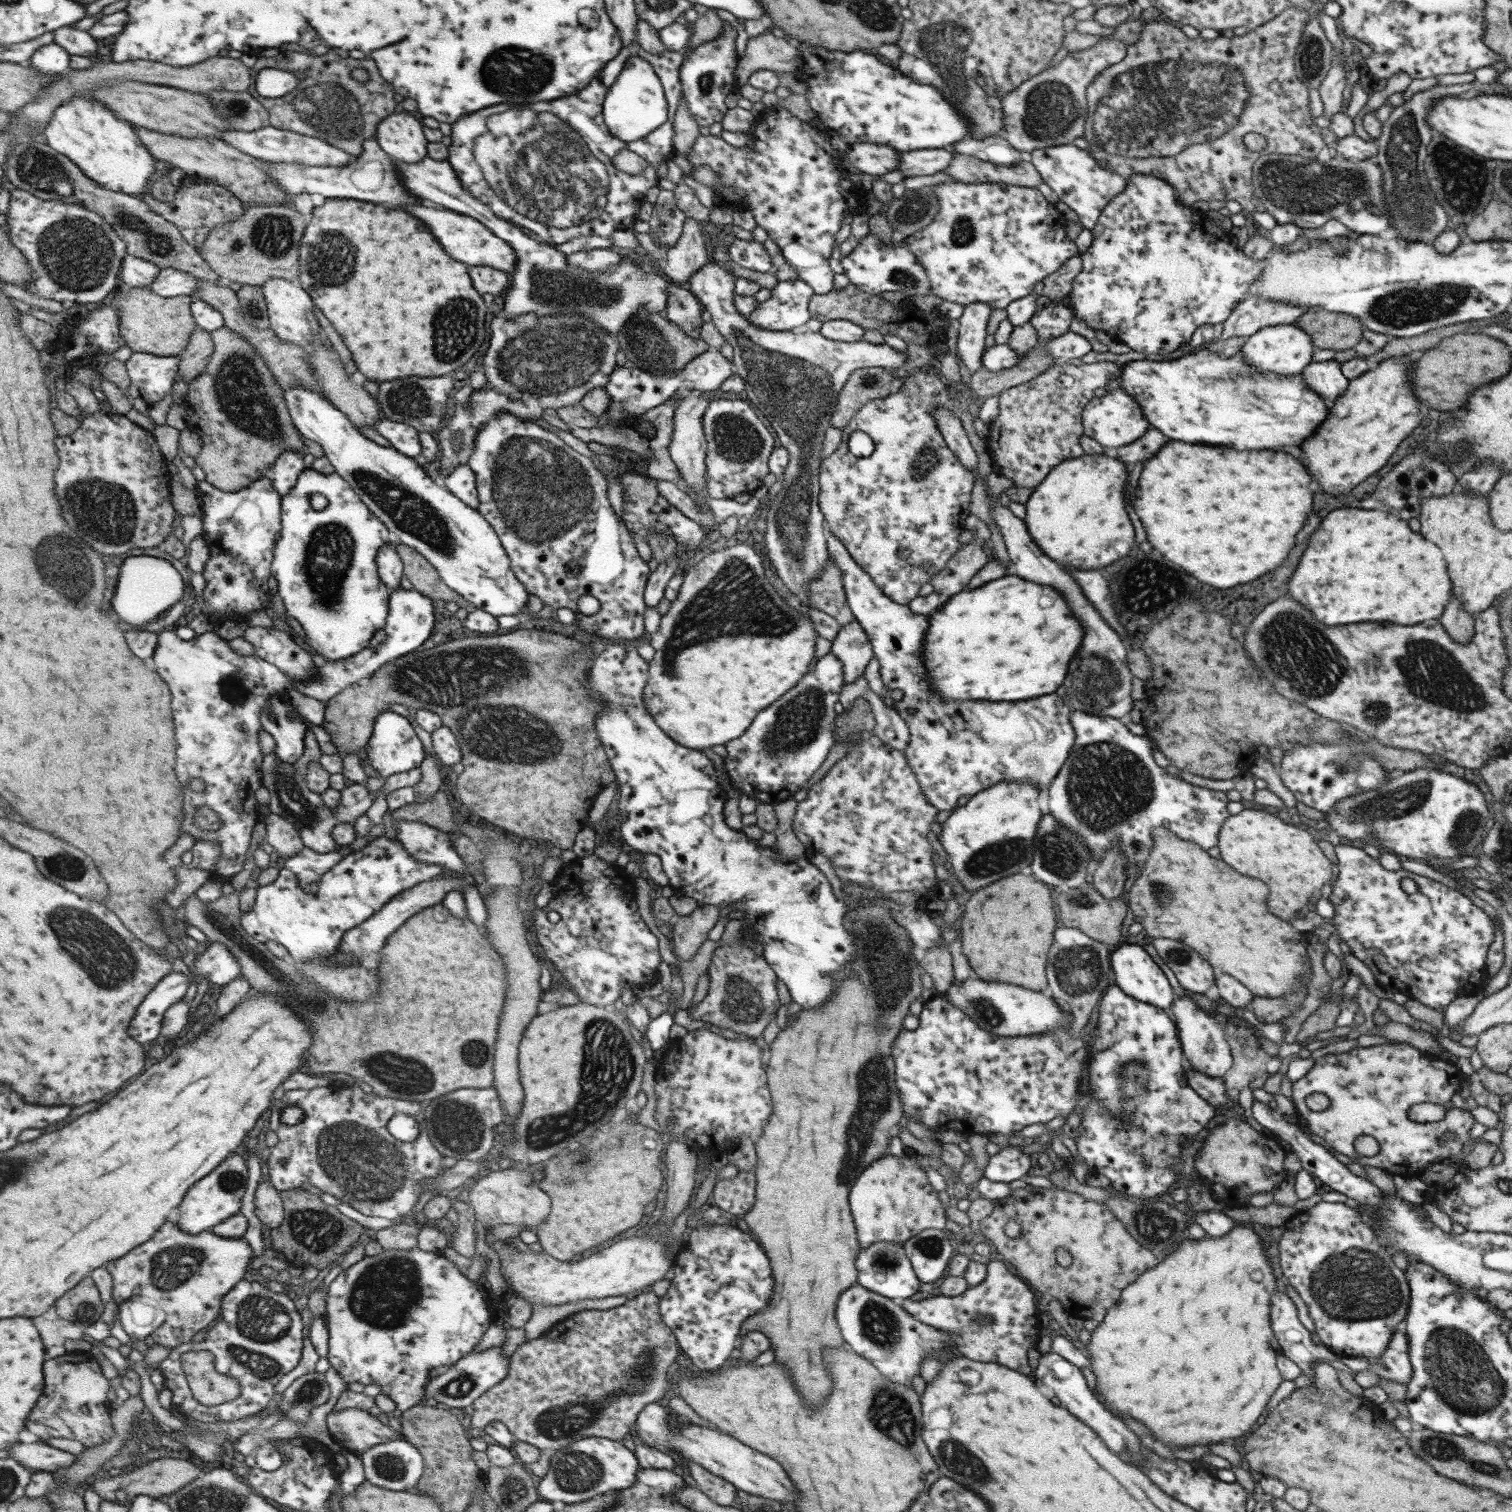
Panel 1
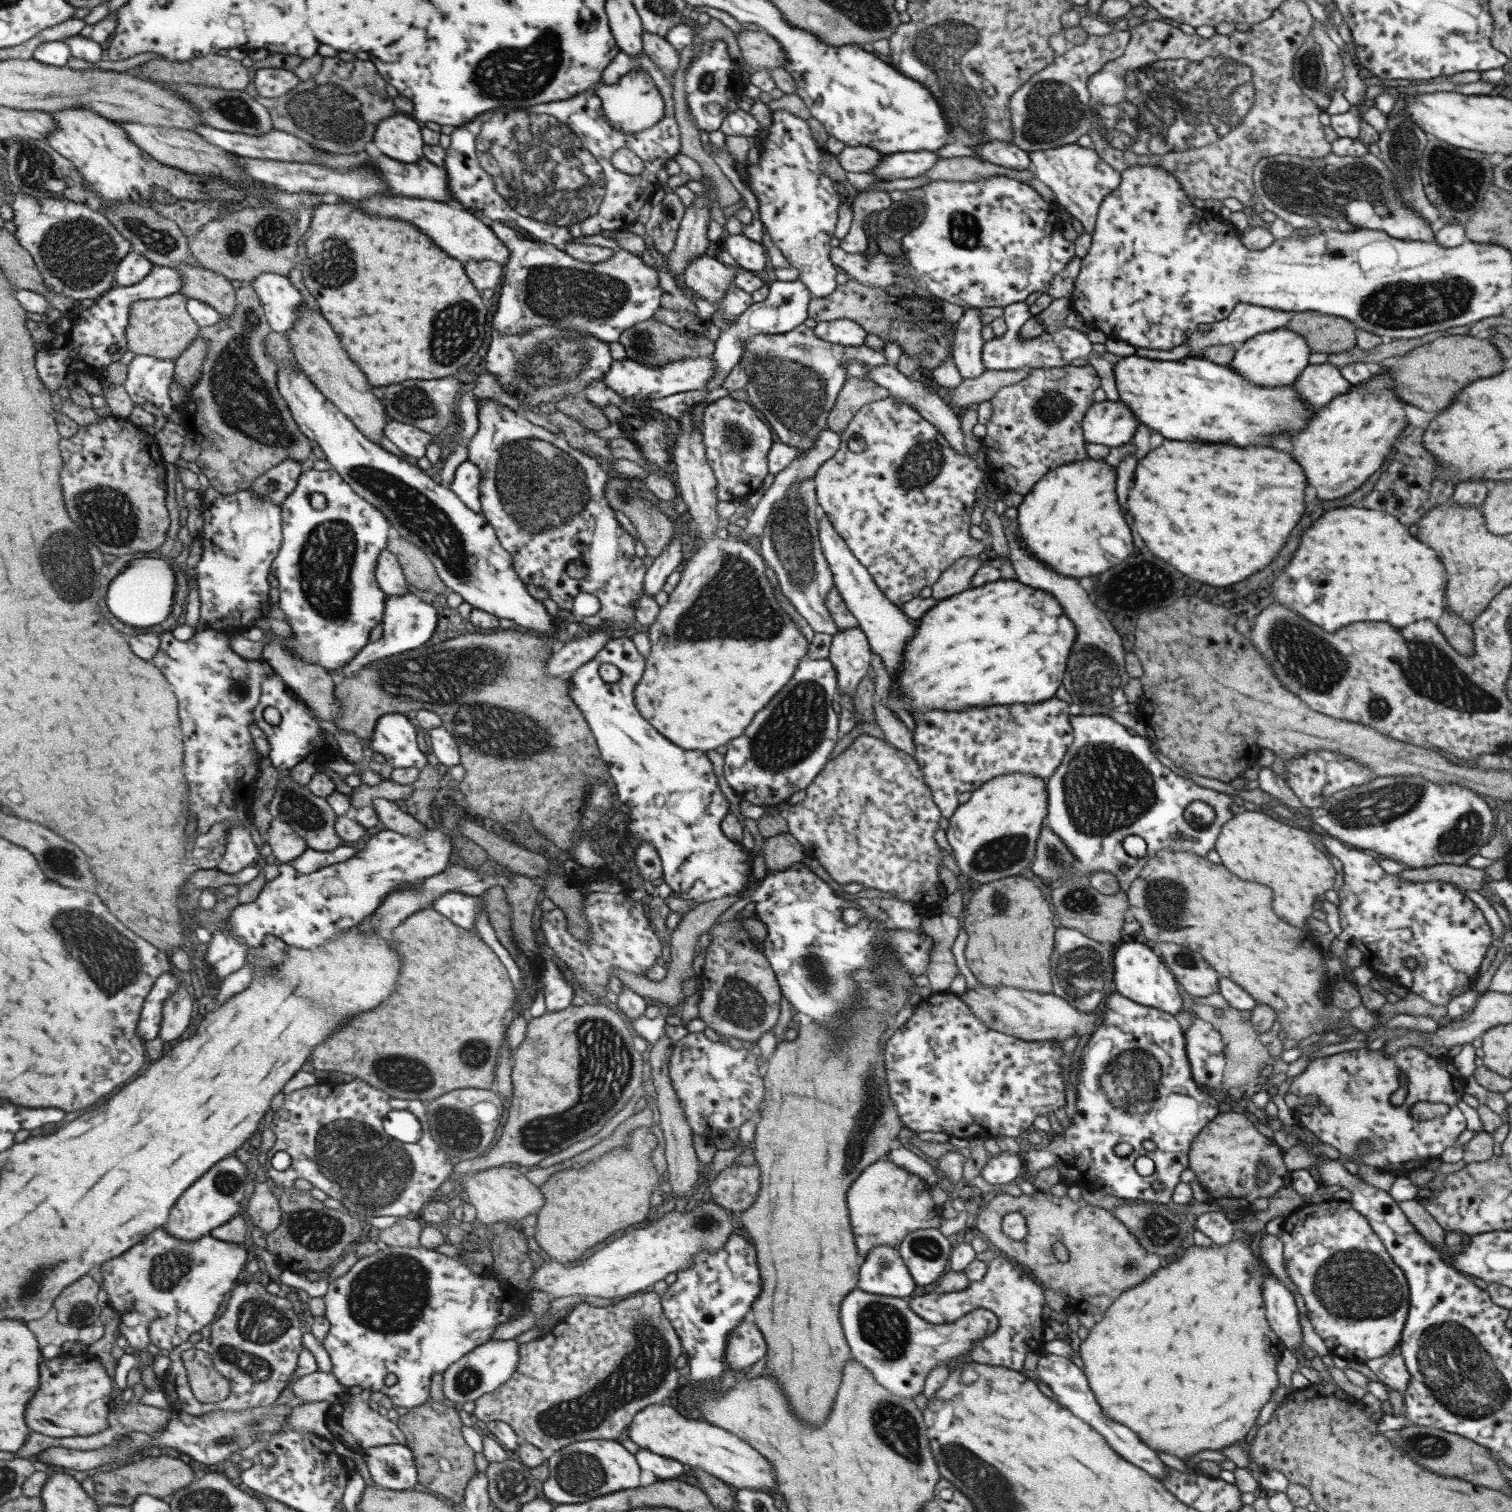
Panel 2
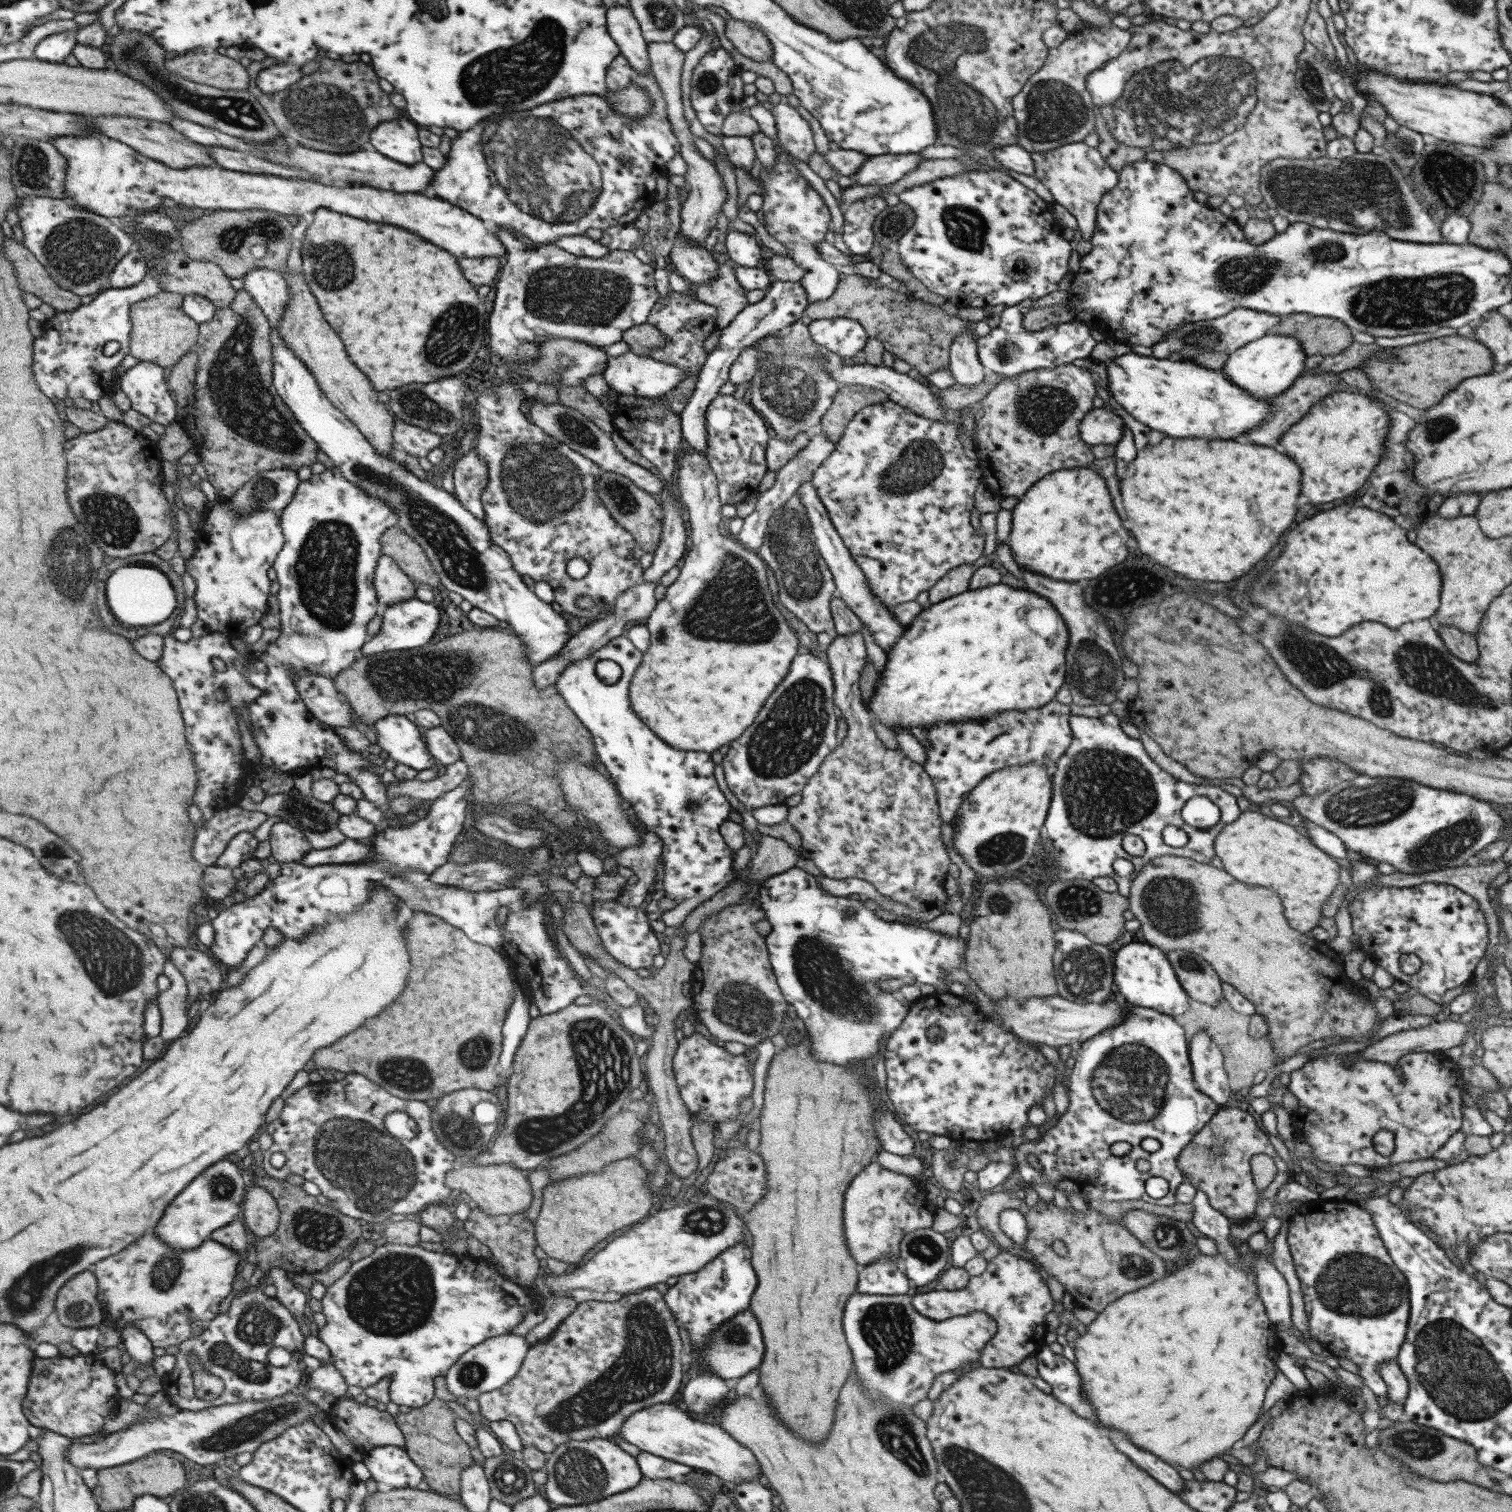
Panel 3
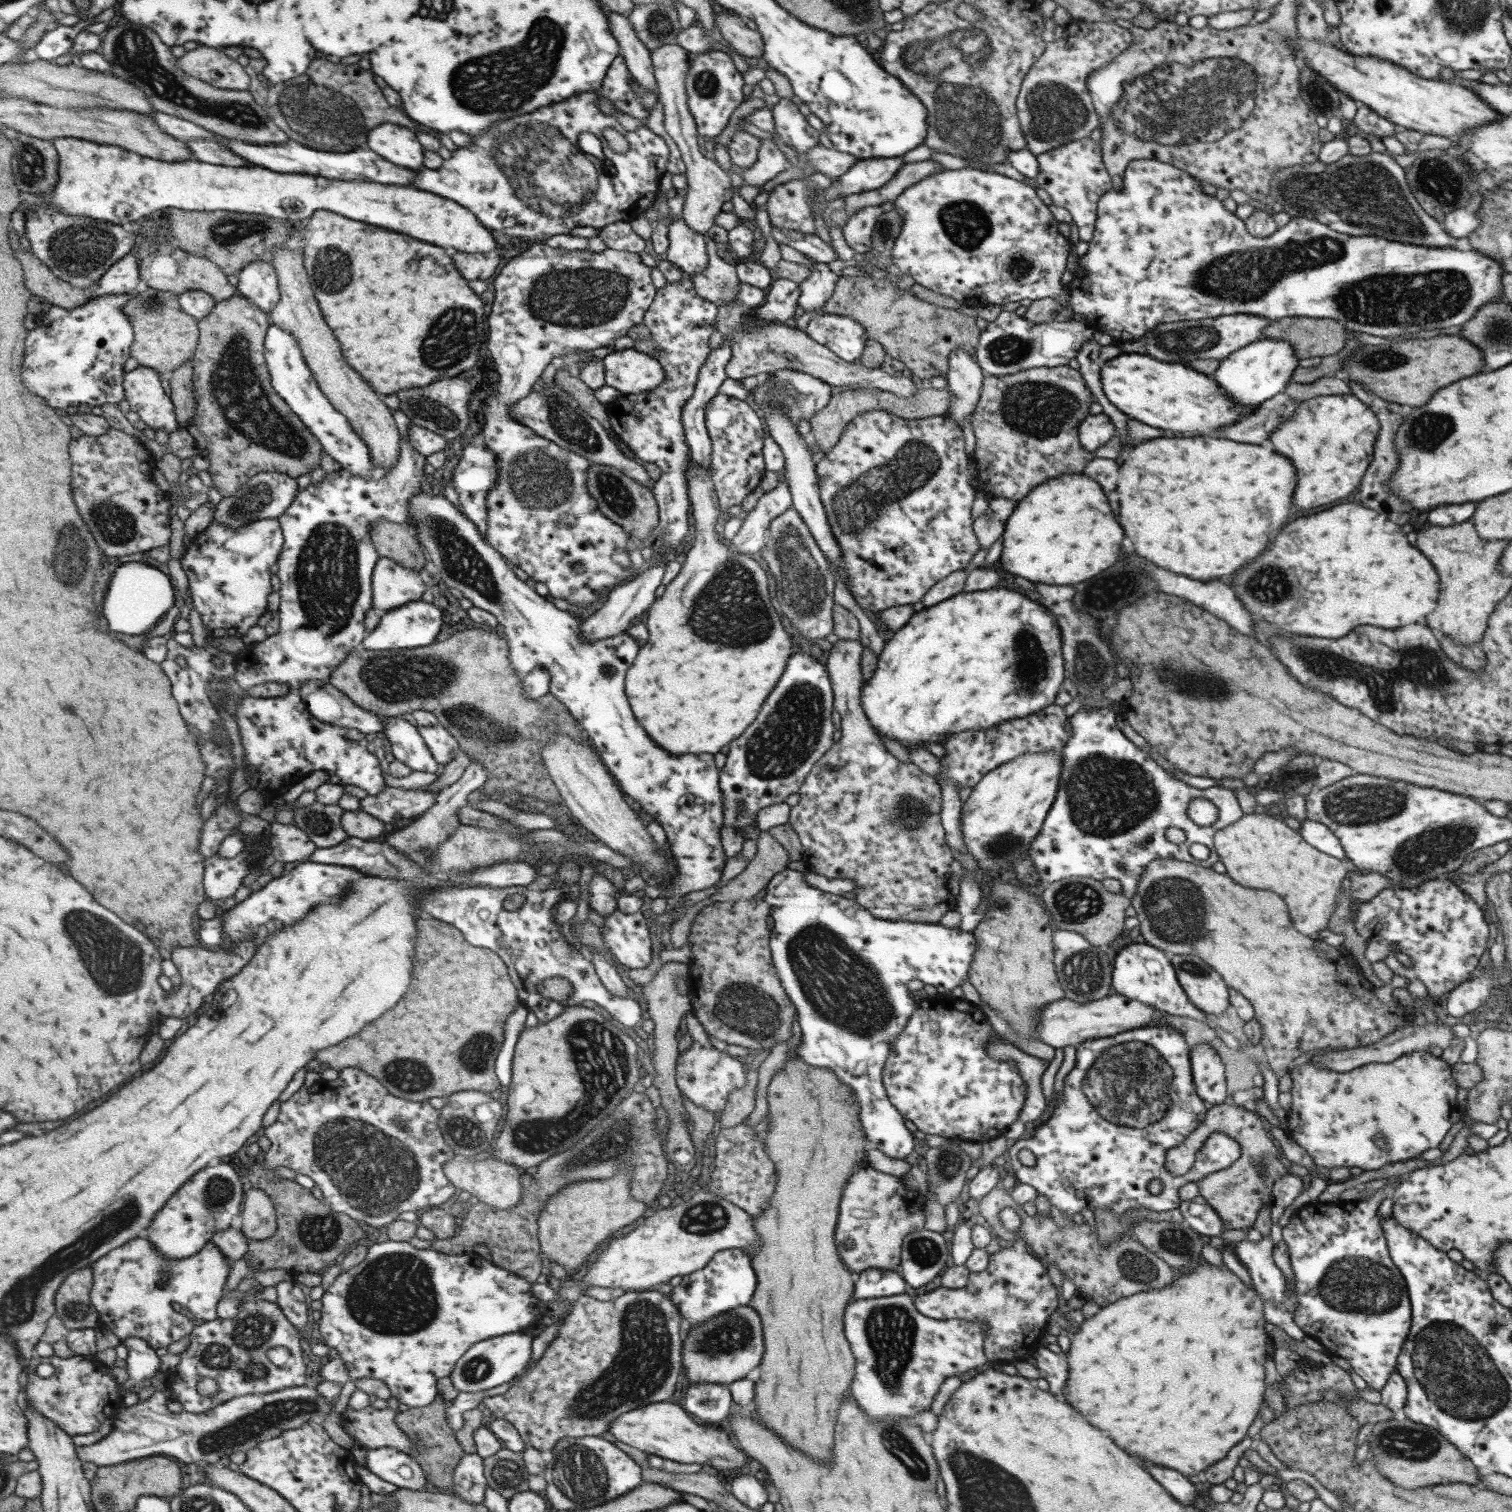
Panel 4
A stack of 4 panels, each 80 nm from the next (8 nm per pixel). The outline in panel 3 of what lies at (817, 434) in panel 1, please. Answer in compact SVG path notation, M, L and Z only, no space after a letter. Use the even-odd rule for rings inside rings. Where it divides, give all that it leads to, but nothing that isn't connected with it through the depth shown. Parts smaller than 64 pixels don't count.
M678 232L668 256L678 275L691 287L696 288L699 284L704 284L718 276L718 263L709 253L700 244L688 242ZM800 320L791 324L782 337L767 335L759 339L758 350L766 352L768 357L760 362L750 379L751 386L745 397L747 403L767 422L770 433L778 438L794 441L801 432L816 431L839 388L822 367L830 351L811 340ZM797 491L769 518L757 554L773 571L779 602L801 620L812 633L833 631L834 624L829 603L831 597L836 595L836 588L832 581L832 574L816 549L811 525L807 521L805 507L801 504L800 494Z

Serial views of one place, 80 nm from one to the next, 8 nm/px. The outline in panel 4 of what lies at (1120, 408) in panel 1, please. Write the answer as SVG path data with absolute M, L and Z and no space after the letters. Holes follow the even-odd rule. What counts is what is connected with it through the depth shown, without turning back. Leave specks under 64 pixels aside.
M1105 414L1088 415L1078 424L1077 440L1087 452L1093 452L1111 440L1113 424Z

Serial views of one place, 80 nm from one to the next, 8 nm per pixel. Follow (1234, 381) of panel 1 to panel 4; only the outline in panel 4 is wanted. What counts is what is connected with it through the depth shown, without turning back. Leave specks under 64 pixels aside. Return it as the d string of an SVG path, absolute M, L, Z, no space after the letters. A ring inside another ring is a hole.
M1123 351L1104 361L1099 372L1103 394L1107 394L1107 400L1113 406L1141 424L1171 430L1177 436L1181 436L1183 432L1193 436L1199 436L1201 432L1217 434L1219 428L1229 426L1255 410L1237 406L1235 401L1227 398L1227 394L1223 394L1211 378L1212 375L1203 374L1188 365L1159 362L1143 353Z

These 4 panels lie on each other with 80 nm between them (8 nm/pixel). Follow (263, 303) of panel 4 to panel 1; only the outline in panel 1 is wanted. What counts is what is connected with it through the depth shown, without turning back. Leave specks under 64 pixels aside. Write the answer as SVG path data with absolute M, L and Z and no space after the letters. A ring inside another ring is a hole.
M274 278L262 285L266 294L268 310L270 314L270 328L279 338L292 342L304 349L314 344L314 338L321 333L321 324L315 316L314 298L300 283L291 282L285 278Z

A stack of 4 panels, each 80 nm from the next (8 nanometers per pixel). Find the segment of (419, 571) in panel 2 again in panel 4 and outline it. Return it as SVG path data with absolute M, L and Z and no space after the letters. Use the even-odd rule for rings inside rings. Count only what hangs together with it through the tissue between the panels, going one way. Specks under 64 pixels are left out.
M378 521L370 530L370 538L379 557L394 559L402 566L414 566L415 570L424 572L422 568L426 564L426 558L418 540L404 524Z

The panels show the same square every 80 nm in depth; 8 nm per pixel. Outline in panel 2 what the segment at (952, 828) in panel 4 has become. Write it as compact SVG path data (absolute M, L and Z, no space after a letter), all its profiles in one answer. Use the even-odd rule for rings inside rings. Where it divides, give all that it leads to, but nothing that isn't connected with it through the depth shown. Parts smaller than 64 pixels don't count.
M1055 697L1049 698L1049 700L1043 700L1043 702L1039 702L1039 704L1035 704L1035 706L989 706L987 710L979 710L979 708L975 708L975 710L961 709L960 711L933 709L928 710L925 713L913 713L912 719L915 723L915 727L912 730L914 744L914 755L912 757L923 775L923 782L926 783L927 788L931 791L932 801L939 809L940 816L948 819L954 813L954 810L958 807L957 796L959 796L961 792L977 790L977 788L979 788L984 782L1001 774L1027 772L1029 774L1034 774L1034 776L1038 776L1039 778L1043 778L1044 780L1050 777L1054 773L1054 770L1059 766L1068 746L1072 743L1073 735L1070 722L1068 721L1068 705L1068 702Z

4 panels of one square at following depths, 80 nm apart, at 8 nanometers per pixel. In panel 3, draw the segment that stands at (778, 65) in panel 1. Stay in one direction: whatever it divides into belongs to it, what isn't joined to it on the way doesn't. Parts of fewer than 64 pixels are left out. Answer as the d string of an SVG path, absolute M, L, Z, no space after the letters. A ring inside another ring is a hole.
M730 17L724 23L725 37L739 54L755 62L772 59L771 44L761 31L750 29L748 23Z

